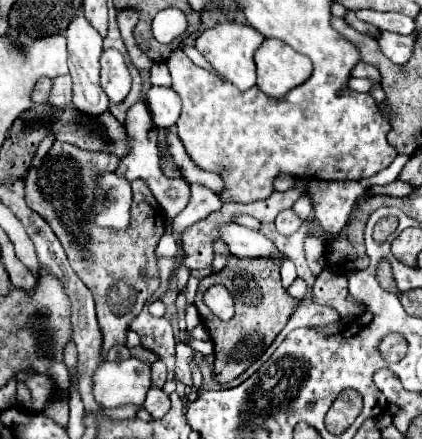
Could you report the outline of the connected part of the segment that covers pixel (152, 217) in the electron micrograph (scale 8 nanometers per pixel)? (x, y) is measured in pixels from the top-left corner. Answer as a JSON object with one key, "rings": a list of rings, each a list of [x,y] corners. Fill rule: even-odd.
{"rings":[[[55,142],[49,156],[43,160],[39,168],[31,168],[25,176],[25,196],[27,206],[35,210],[55,232],[59,238],[69,264],[73,272],[83,280],[83,284],[93,292],[95,304],[97,304],[97,318],[103,330],[103,356],[107,350],[115,344],[125,344],[125,334],[129,330],[131,320],[143,310],[147,298],[153,296],[153,292],[159,288],[159,274],[157,274],[157,242],[161,234],[165,232],[165,212],[153,198],[151,190],[143,180],[133,180],[133,208],[131,208],[131,224],[125,232],[113,232],[105,230],[93,224],[91,216],[91,202],[93,202],[93,178],[103,172],[115,172],[119,166],[119,158],[109,152],[87,152],[73,144]]]}

